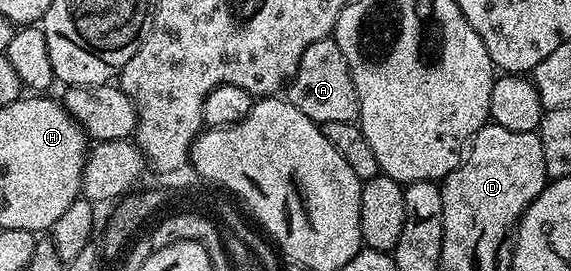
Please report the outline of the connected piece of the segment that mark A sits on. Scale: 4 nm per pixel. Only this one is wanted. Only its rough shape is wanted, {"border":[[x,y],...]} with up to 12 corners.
{"border":[[333,38],[304,50],[284,96],[320,126],[358,119]]}

